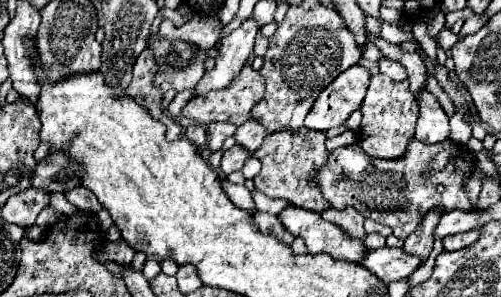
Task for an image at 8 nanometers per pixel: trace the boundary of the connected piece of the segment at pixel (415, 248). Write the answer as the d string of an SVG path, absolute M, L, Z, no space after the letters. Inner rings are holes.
M434 208L430 214L424 216L422 220L422 226L410 234L406 240L404 240L404 250L412 256L418 256L422 262L428 260L430 252L432 252L432 230L434 230L434 224L440 220L442 216L442 208Z

